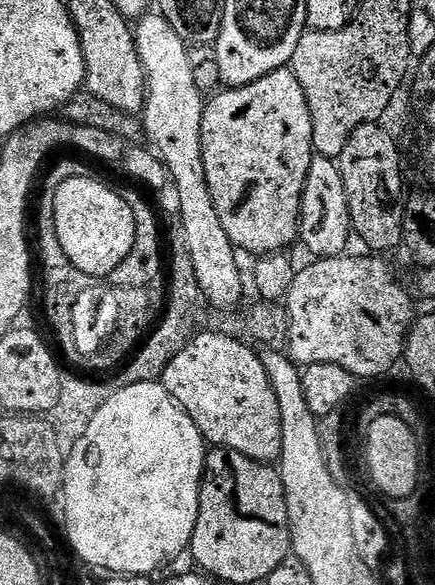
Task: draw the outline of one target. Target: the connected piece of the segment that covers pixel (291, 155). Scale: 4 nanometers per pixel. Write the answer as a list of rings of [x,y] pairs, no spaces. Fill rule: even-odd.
[[[287,67],[273,71],[269,75],[265,75],[261,79],[257,79],[248,85],[242,85],[236,89],[224,88],[222,92],[223,93],[217,94],[211,102],[209,100],[206,102],[203,111],[203,122],[201,123],[201,151],[203,152],[203,174],[205,175],[205,183],[207,184],[207,190],[211,196],[213,207],[215,209],[221,209],[221,211],[225,211],[225,213],[231,213],[231,207],[233,207],[233,203],[237,203],[237,199],[241,197],[243,187],[247,187],[247,183],[253,179],[253,175],[263,173],[265,169],[277,167],[277,169],[281,171],[281,167],[289,167],[289,173],[293,171],[295,177],[297,177],[297,181],[300,181],[300,183],[301,179],[299,179],[299,177],[307,177],[313,156],[313,146],[311,144],[311,116],[309,115],[309,107],[305,99],[305,91],[301,87],[301,83],[297,83],[294,73]]]

